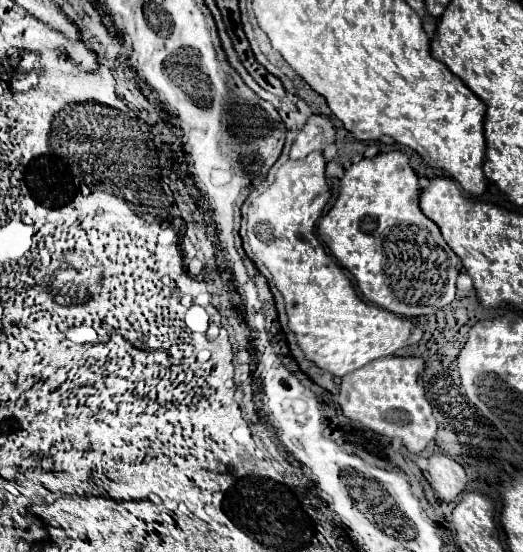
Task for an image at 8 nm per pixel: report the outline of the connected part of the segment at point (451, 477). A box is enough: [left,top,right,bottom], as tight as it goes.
[428,454,466,502]

